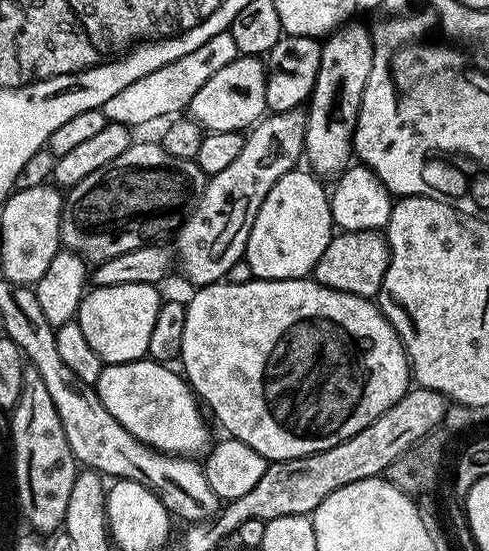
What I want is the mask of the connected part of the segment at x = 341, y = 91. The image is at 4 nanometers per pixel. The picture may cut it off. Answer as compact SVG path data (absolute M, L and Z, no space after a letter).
M349 21L337 27L323 40L320 49L318 77L314 81L312 95L306 104L306 129L304 130L304 154L307 166L317 176L339 176L353 162L352 138L356 132L358 113L362 105L362 93L374 65L372 32L357 21Z

